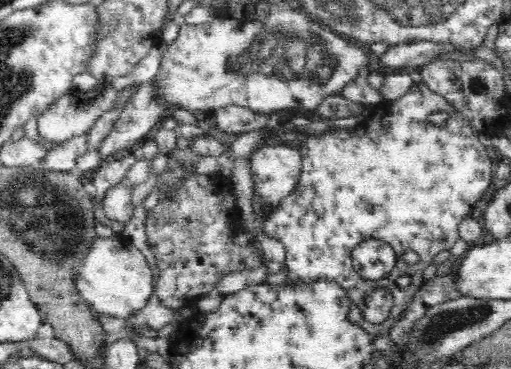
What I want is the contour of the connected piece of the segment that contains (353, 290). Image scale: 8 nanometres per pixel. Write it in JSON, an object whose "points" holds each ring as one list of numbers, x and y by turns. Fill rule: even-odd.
{"points":[[423,81,413,85,403,97,393,101,382,99,372,109,375,113,371,119,377,119,377,124,373,123,374,127,370,129,367,124,361,124,355,128,332,128,322,135,302,136,297,147,303,156,299,185,267,212,269,215,263,223,263,234,281,243,287,252,286,268,303,284,329,282,341,287,349,296,349,321,375,339,379,335,390,335,391,327,407,313,407,307,413,304,412,300,424,282,423,270,432,264,433,257,441,251,449,251,459,241,460,224,474,214,472,202,479,200,491,183,493,163,486,147,479,141,477,128,442,95,433,93],[435,112,449,114,445,125,434,125,427,120,427,116],[373,238,391,246,397,259,387,277,376,282,364,279,355,270,352,257,359,243],[407,249,419,254,421,261,408,265,404,260],[375,287,389,289,396,298,389,319,379,325,365,321,359,311,365,293]]}

